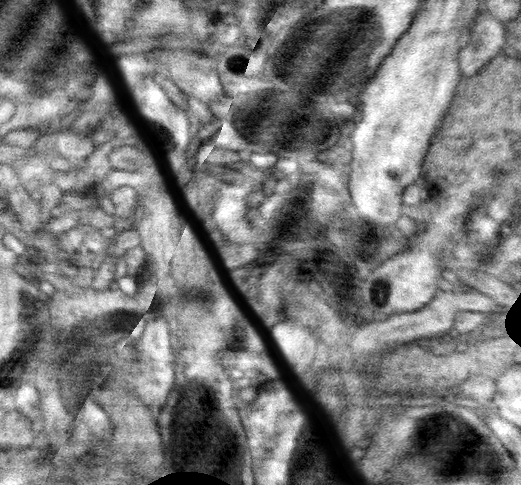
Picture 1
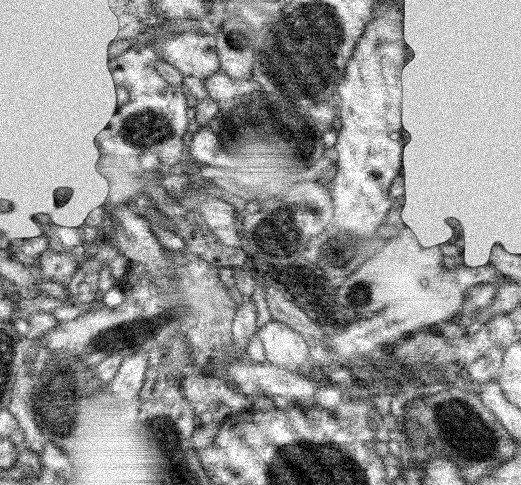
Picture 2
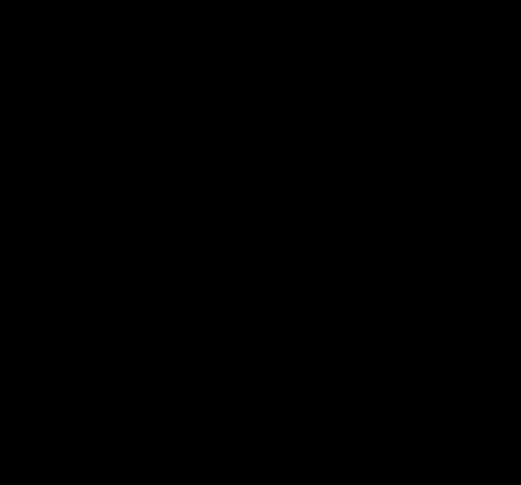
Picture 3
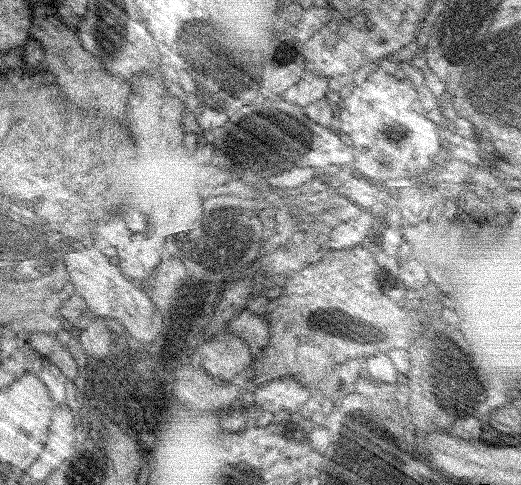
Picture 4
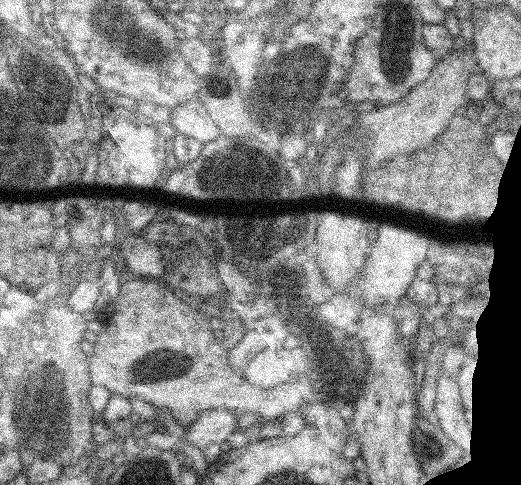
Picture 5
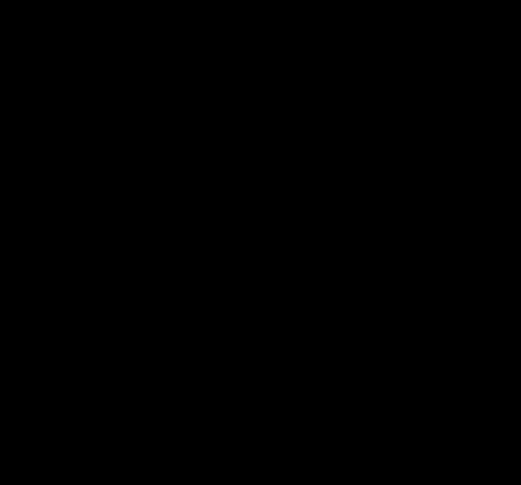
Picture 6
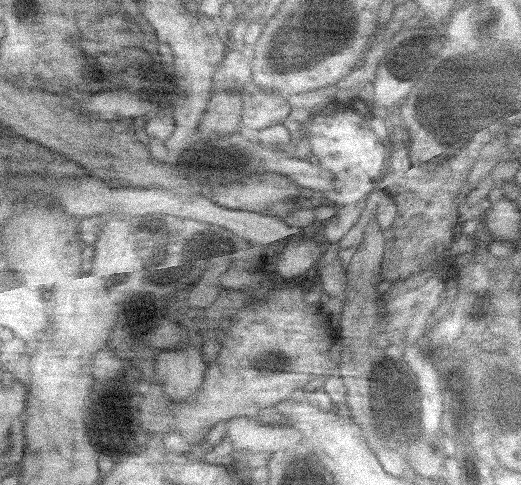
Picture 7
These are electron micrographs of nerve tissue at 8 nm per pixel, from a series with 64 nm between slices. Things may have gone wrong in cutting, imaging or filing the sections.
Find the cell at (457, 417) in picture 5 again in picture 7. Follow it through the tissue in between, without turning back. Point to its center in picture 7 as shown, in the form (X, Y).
(8, 404)

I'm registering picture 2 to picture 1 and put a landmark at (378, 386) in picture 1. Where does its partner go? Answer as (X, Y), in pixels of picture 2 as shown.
(391, 376)

